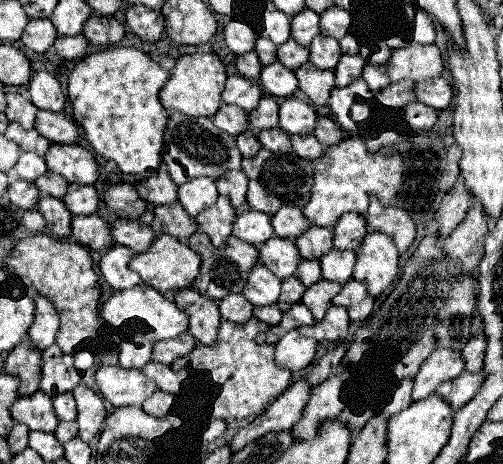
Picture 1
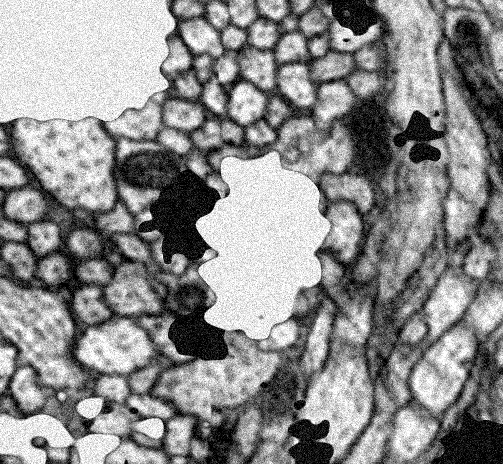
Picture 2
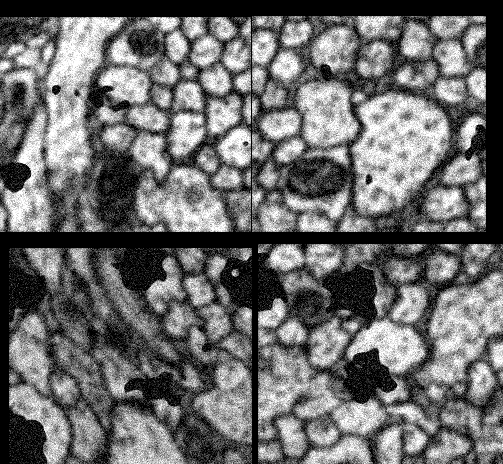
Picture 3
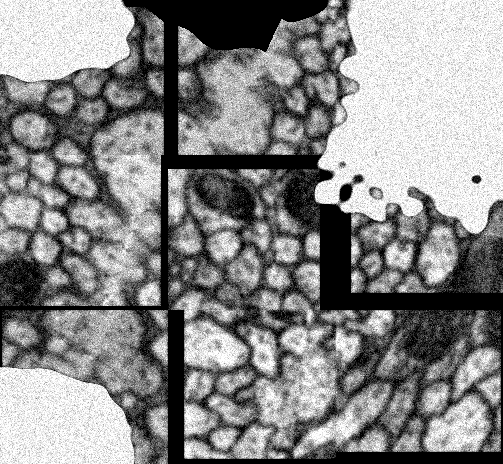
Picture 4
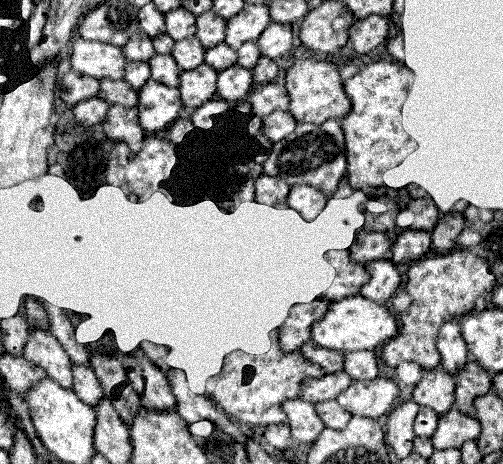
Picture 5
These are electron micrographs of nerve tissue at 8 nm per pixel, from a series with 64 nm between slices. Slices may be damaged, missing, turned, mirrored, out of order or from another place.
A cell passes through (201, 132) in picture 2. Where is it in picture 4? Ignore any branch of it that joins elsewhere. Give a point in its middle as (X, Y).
(317, 125)

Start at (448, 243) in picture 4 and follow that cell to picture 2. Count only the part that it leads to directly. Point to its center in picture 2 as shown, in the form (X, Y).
(340, 227)

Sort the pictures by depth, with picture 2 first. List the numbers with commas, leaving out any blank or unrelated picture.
2, 3, 5, 1, 4

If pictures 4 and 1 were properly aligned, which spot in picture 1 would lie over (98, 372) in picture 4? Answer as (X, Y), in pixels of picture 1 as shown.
(57, 335)

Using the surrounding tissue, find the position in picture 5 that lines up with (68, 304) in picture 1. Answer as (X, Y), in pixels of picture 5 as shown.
(427, 320)

